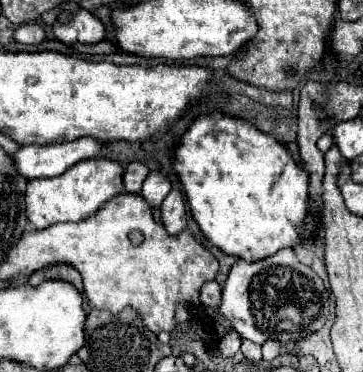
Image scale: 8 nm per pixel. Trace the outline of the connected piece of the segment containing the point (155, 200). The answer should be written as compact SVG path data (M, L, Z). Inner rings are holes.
M151 172L145 182L143 182L143 188L141 188L141 196L145 198L145 202L151 206L151 208L157 208L161 206L163 198L169 194L171 190L171 184L169 180L161 174L161 172Z

